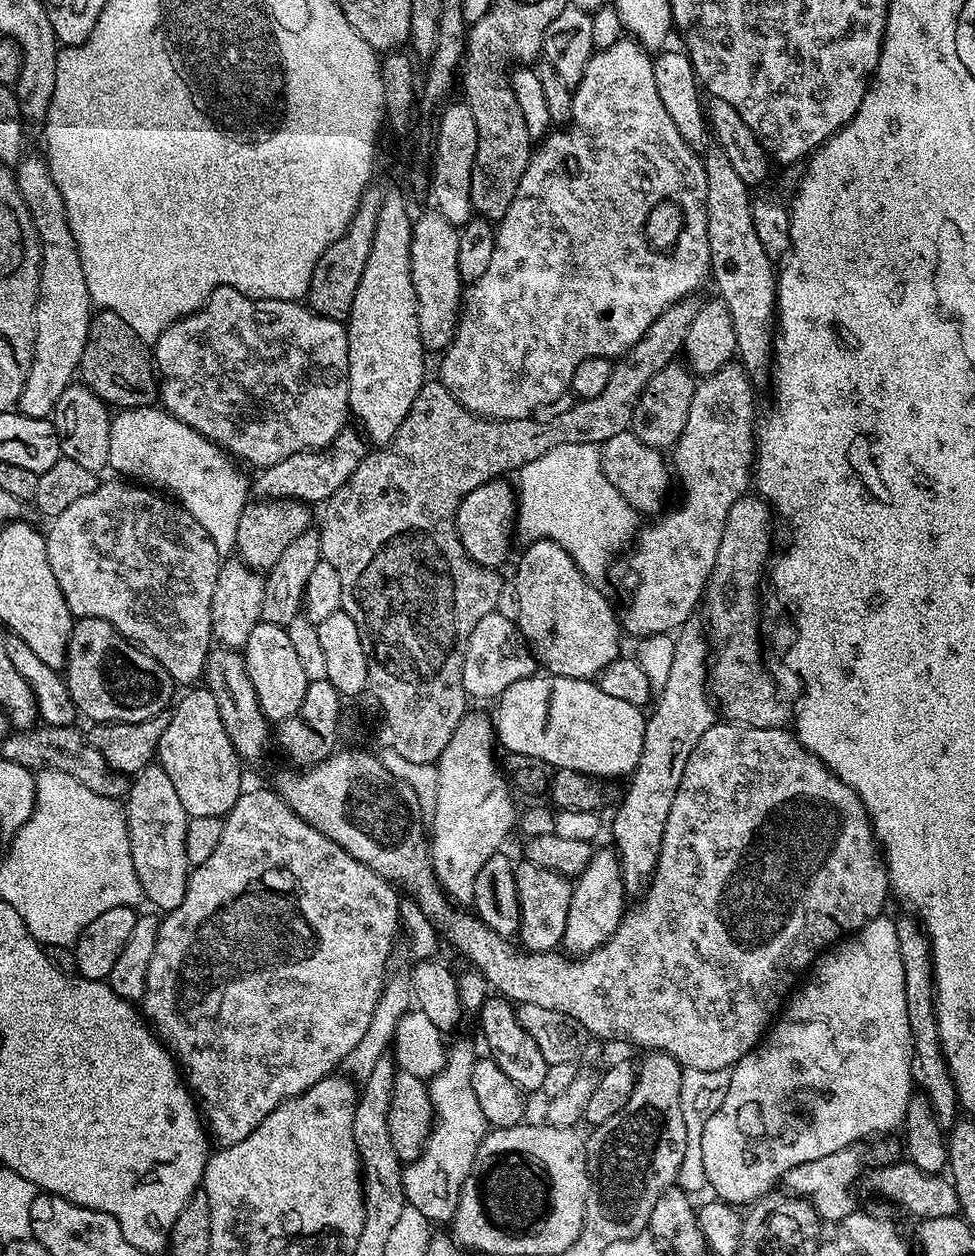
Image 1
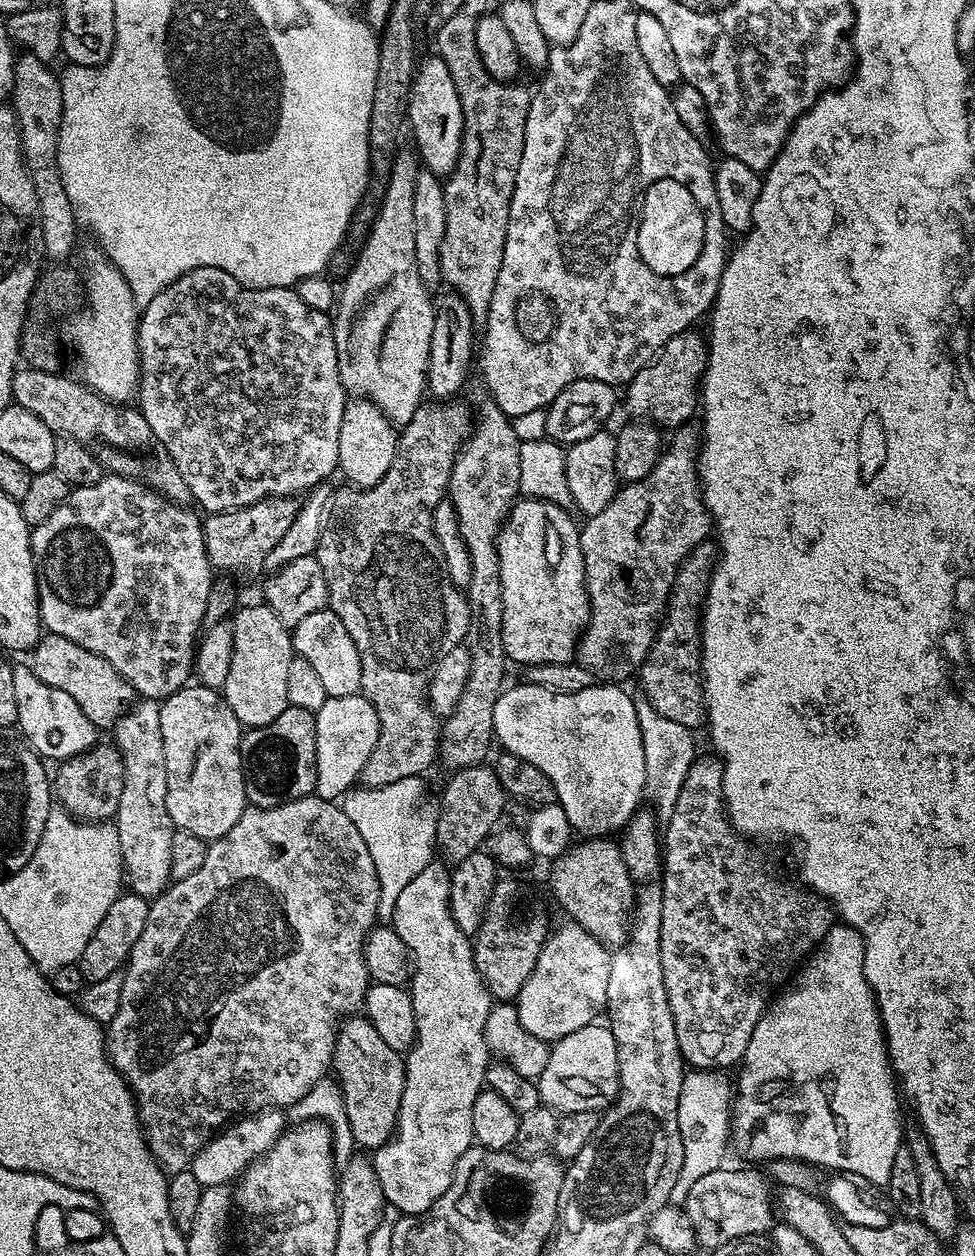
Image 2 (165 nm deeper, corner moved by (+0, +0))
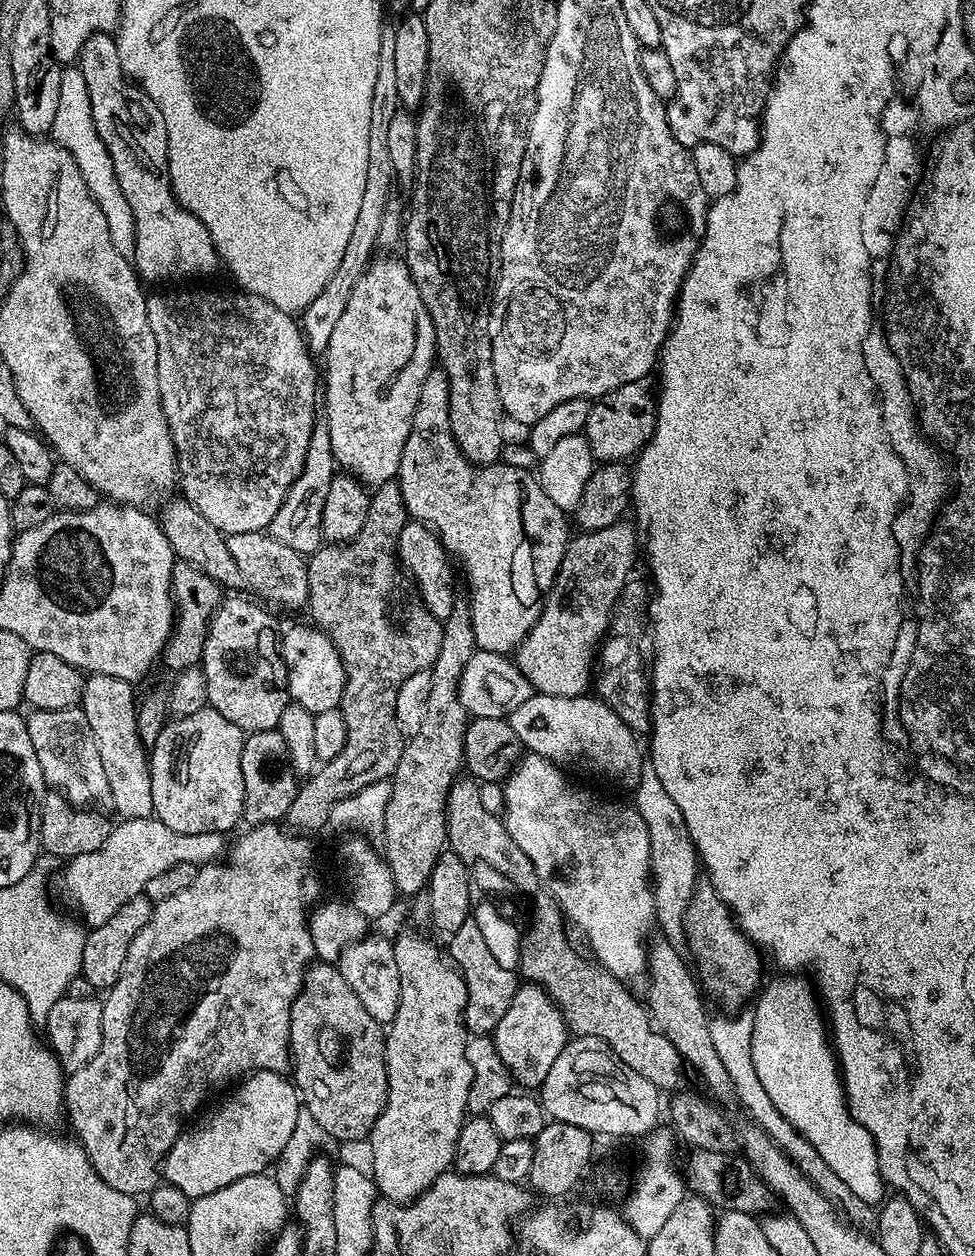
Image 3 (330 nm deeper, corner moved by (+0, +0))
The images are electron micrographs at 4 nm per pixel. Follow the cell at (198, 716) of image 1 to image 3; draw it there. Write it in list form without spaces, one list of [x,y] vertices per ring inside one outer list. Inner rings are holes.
[[[210,706],[198,710],[198,714],[169,719],[150,747],[155,819],[170,826],[170,830],[178,830],[178,834],[231,833],[231,828],[236,823],[239,825],[244,815],[242,746],[245,735],[230,718],[222,718],[222,714]]]

